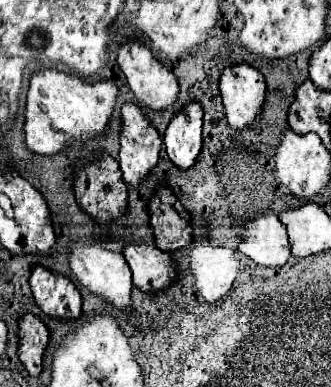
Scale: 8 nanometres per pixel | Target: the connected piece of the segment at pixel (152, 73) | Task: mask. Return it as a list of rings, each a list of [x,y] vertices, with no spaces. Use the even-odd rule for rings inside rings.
[[[132,42],[132,44],[126,44],[118,50],[118,66],[120,70],[124,72],[132,92],[136,94],[136,98],[146,104],[148,108],[156,110],[156,112],[162,112],[166,110],[168,106],[172,106],[176,100],[178,100],[178,94],[180,94],[180,86],[178,86],[178,80],[176,76],[166,68],[162,66],[154,54],[140,42]]]

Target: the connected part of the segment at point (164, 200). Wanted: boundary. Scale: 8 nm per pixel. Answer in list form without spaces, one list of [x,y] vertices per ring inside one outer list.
[[[158,188],[150,200],[150,226],[160,250],[180,250],[192,244],[190,212],[178,202],[170,188]]]

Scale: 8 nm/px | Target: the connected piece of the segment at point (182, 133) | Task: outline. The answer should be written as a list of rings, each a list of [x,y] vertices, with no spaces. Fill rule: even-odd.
[[[198,102],[188,104],[172,118],[164,144],[170,160],[180,170],[188,170],[198,162],[202,152],[202,106]]]

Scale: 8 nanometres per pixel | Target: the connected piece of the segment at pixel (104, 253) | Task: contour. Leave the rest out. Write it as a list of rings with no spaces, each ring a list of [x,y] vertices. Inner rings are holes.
[[[74,244],[72,246],[72,254],[70,254],[70,268],[76,274],[76,278],[92,294],[96,294],[100,300],[108,302],[112,308],[120,310],[122,314],[130,314],[132,312],[132,298],[130,298],[132,272],[130,272],[130,266],[126,264],[122,254],[116,254],[116,252],[110,252],[106,248],[100,248],[100,244],[88,244],[88,246]]]

